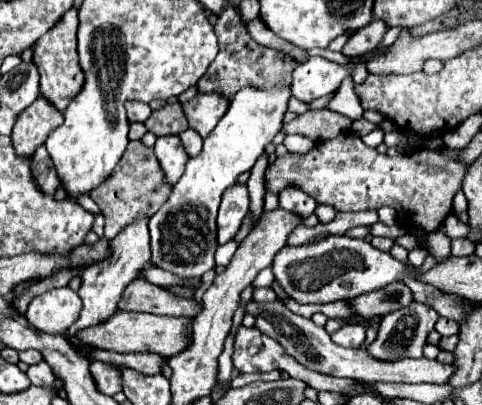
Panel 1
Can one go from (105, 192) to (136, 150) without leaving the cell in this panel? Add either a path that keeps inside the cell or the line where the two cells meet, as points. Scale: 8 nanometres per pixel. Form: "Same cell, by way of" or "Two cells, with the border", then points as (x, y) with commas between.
Same cell, by way of (132, 178)

